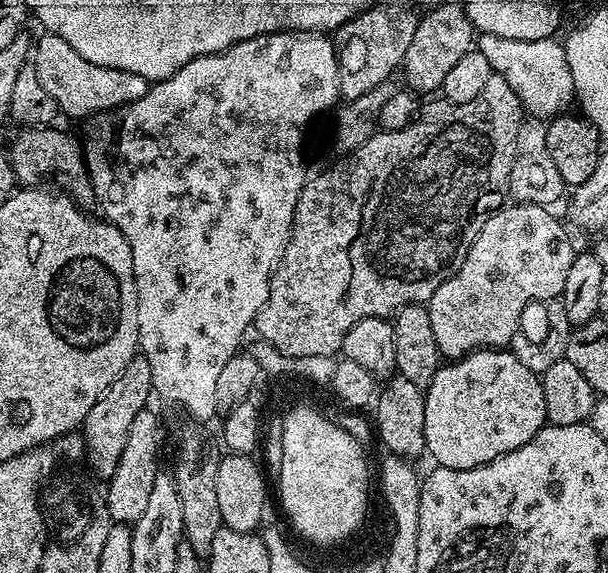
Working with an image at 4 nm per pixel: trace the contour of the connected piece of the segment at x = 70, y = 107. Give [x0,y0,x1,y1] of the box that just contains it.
[34,31,149,119]

